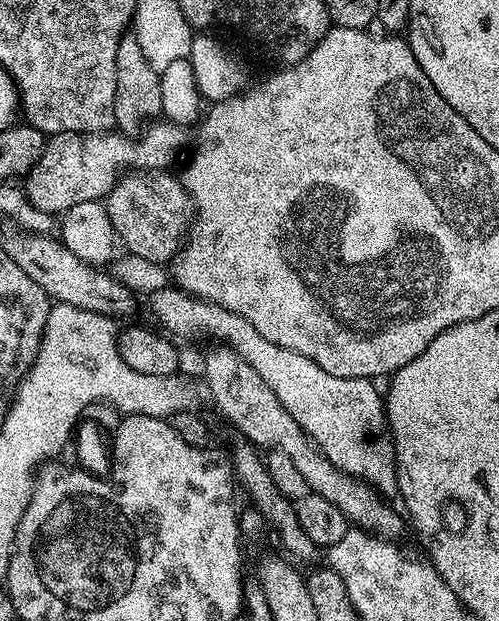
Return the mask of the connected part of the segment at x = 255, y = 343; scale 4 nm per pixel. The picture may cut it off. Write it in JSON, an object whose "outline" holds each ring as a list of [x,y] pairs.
{"outline":[[[177,286],[160,289],[151,294],[148,301],[155,317],[167,327],[165,330],[171,336],[179,340],[214,339],[210,341],[228,346],[244,357],[244,361],[264,377],[280,405],[292,413],[296,425],[304,429],[307,437],[322,450],[328,461],[332,461],[332,465],[336,465],[336,469],[373,485],[383,497],[397,492],[398,463],[394,459],[392,432],[386,422],[383,396],[380,391],[378,395],[371,380],[332,377],[332,373],[320,369],[316,361],[268,341],[260,329],[256,329],[252,321],[240,317],[240,313],[232,313],[232,309],[224,309],[206,299],[197,299],[187,291],[178,290]]]}

